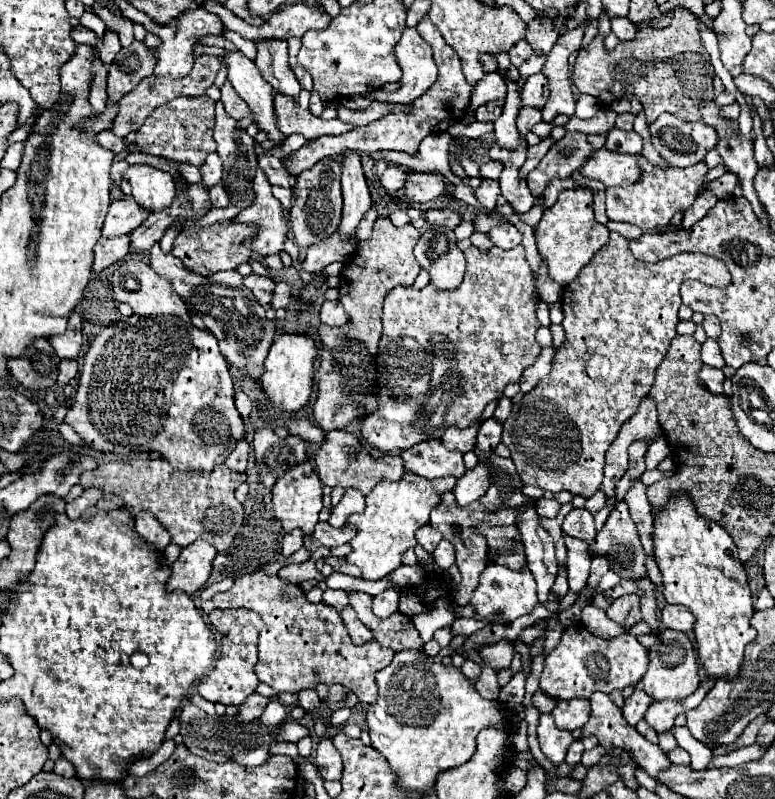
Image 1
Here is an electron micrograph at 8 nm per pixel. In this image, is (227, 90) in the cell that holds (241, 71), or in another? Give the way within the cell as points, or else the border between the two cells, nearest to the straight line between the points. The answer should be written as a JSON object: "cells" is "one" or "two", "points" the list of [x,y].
{"cells":"two","points":[[227,81],[234,87],[236,94],[249,106],[251,113],[255,115],[254,120]]}

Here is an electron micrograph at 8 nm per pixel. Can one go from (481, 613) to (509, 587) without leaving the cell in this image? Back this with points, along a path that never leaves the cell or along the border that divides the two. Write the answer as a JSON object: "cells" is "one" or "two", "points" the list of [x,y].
{"cells":"one","points":[[496,599]]}

